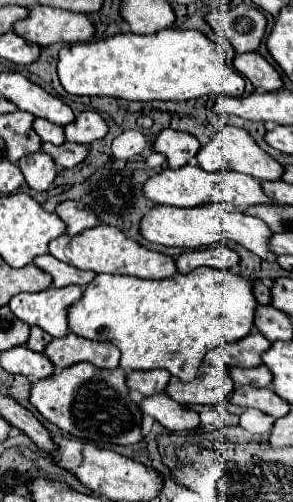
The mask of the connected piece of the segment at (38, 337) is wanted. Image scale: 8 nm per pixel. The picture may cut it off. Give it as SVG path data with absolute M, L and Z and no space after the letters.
M31 328L31 336L29 336L29 342L27 342L27 348L31 348L33 352L43 352L43 348L51 342L53 338L47 336L47 332L43 332L41 328Z

